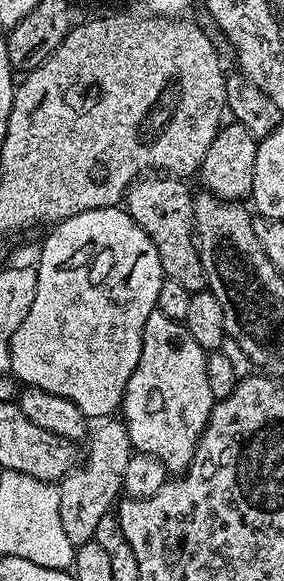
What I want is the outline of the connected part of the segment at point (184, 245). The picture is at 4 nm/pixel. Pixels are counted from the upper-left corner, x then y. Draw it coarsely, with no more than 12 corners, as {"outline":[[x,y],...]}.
{"outline":[[146,175],[130,217],[156,243],[163,276],[190,292],[206,279],[185,180]]}

